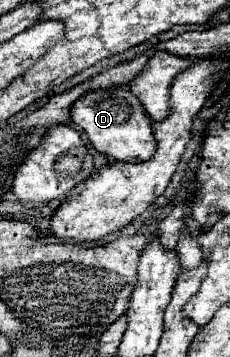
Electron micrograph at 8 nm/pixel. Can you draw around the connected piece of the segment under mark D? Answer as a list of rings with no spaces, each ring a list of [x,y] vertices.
[[[128,85],[84,93],[72,103],[70,121],[86,133],[90,145],[98,153],[104,153],[112,161],[148,161],[156,153],[152,119],[146,115],[140,101],[128,91]]]

